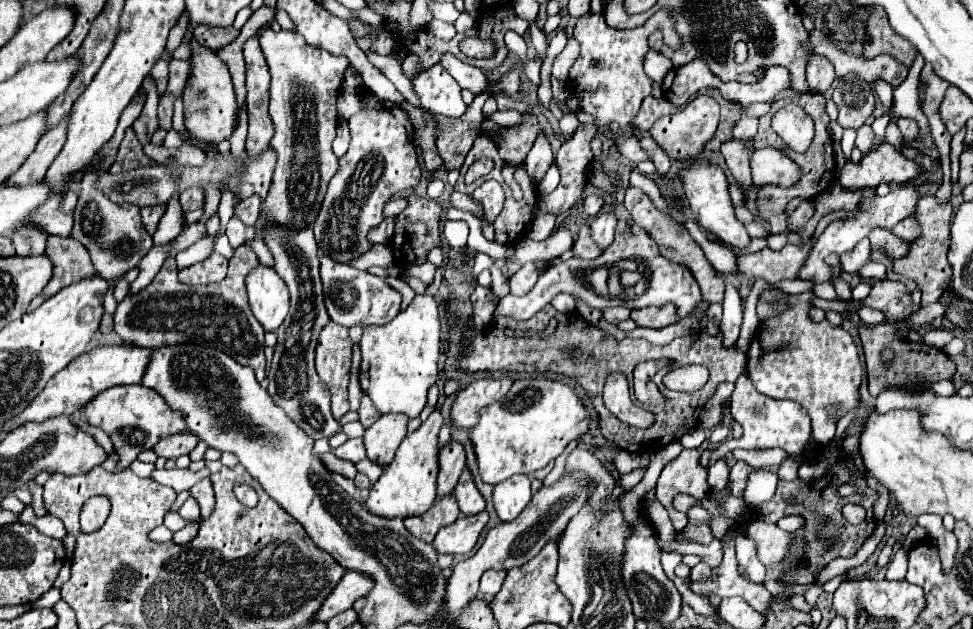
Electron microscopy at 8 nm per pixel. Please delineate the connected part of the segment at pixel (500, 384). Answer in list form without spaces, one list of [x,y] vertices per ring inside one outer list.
[[[483,377],[465,387],[453,403],[451,421],[457,427],[473,427],[477,425],[477,413],[485,409],[485,405],[493,405],[511,389],[511,377]]]

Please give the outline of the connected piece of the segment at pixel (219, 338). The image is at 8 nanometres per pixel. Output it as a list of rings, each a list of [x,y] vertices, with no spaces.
[[[241,245],[229,259],[229,271],[223,281],[187,287],[179,283],[177,263],[173,257],[169,257],[165,259],[159,275],[155,275],[151,285],[147,285],[141,293],[127,295],[127,299],[119,303],[113,315],[115,333],[121,337],[121,341],[143,347],[185,343],[215,347],[217,351],[237,359],[241,365],[251,367],[255,371],[257,381],[263,381],[265,379],[263,329],[261,323],[253,317],[245,293],[245,275],[257,265],[259,265],[257,255],[247,245]]]

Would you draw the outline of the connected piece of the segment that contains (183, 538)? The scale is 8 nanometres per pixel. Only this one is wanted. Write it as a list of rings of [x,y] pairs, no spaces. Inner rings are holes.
[[[189,523],[189,525],[185,525],[181,531],[177,531],[177,533],[175,533],[173,541],[175,541],[175,543],[185,545],[185,543],[189,543],[189,541],[197,535],[197,531],[199,531],[199,523]]]

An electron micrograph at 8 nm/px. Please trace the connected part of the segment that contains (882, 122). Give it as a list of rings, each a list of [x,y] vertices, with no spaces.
[[[887,114],[879,117],[879,119],[875,119],[875,123],[873,123],[873,129],[875,129],[877,137],[875,137],[875,143],[871,145],[871,149],[875,149],[879,143],[883,143],[883,137],[885,137],[885,127],[887,127],[887,123],[889,123],[889,117]]]

